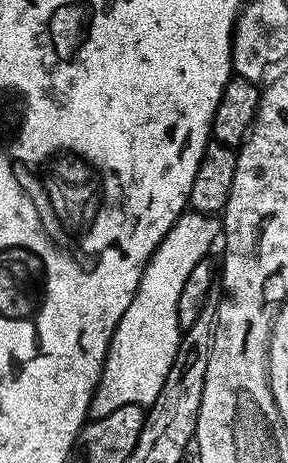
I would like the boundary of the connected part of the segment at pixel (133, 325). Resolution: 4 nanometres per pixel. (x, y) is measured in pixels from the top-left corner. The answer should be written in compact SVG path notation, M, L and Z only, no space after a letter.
M187 210L177 218L177 222L173 222L169 234L165 234L151 255L151 261L143 268L137 294L133 294L133 302L129 302L129 310L125 310L125 314L121 314L121 322L117 322L117 330L103 363L103 373L89 402L87 414L90 419L105 418L105 414L113 414L113 410L130 404L150 406L157 394L161 394L165 374L169 374L169 366L173 366L173 358L177 358L181 335L177 302L180 301L181 290L193 266L208 259L207 251L217 244L220 236L220 221L204 212Z

